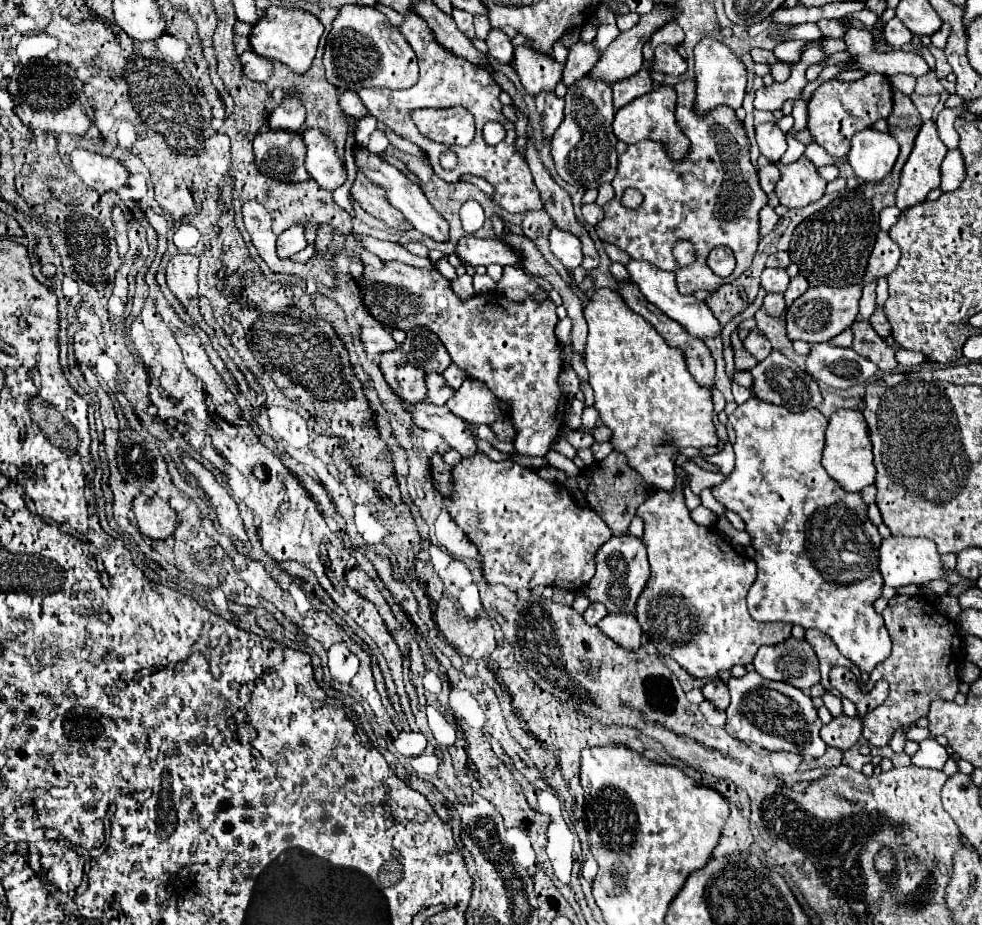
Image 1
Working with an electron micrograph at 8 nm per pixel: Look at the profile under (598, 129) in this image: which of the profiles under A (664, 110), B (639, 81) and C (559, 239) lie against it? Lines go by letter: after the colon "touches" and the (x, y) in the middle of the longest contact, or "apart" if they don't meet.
A: touches (612, 128)
B: touches (612, 97)
C: apart

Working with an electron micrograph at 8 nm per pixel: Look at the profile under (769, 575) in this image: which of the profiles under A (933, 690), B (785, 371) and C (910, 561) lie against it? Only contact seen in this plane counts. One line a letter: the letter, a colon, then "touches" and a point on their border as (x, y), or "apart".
A: touches (890, 639)
B: touches (783, 405)
C: touches (877, 562)

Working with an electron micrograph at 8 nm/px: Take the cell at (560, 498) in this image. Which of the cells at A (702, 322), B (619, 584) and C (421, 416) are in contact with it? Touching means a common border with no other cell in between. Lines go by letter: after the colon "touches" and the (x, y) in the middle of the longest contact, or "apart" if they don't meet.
A: apart
B: touches (595, 561)
C: touches (470, 456)

